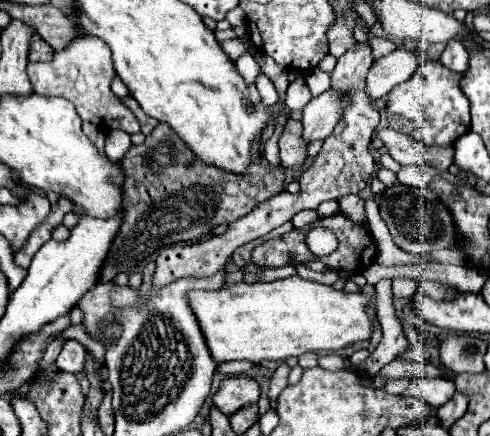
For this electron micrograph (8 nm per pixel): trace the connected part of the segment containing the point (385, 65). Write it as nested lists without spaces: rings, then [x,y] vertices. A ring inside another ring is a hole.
[[[406,48],[394,50],[392,54],[380,60],[374,60],[374,64],[366,74],[366,88],[364,88],[366,96],[370,100],[384,98],[394,86],[398,86],[400,82],[406,82],[414,74],[416,66],[418,66],[418,60],[414,52]]]

